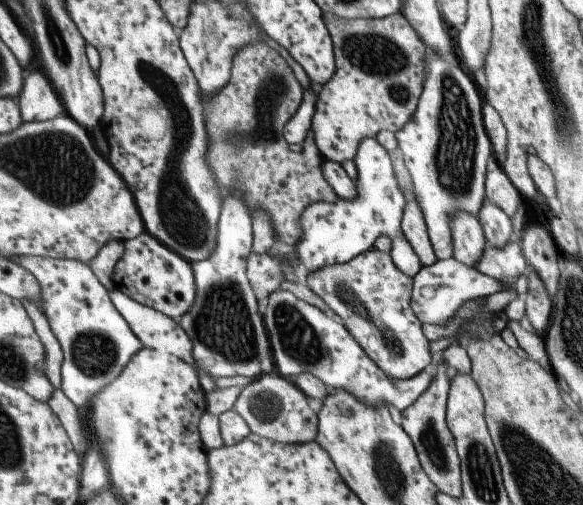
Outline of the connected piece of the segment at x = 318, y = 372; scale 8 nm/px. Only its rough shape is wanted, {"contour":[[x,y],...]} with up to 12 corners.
{"contour":[[291,291],[263,317],[275,370],[312,373],[376,409],[401,411],[433,383],[390,377],[339,317]]}

